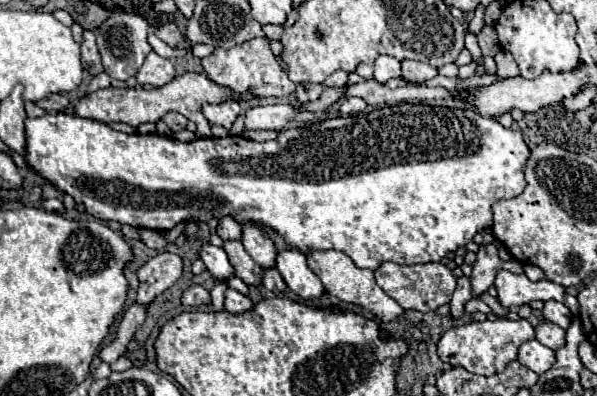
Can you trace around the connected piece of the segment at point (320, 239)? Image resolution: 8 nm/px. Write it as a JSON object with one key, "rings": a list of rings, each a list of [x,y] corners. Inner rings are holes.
{"rings":[[[398,104],[386,106],[382,110],[366,114],[346,116],[346,118],[326,118],[314,124],[306,124],[300,128],[280,130],[278,138],[272,142],[254,142],[244,136],[226,136],[226,138],[196,138],[192,142],[180,142],[172,136],[160,134],[124,134],[116,132],[110,126],[80,118],[68,116],[64,112],[46,114],[42,118],[26,118],[26,160],[28,164],[44,176],[52,186],[70,194],[76,202],[86,206],[86,212],[96,220],[116,220],[120,224],[130,224],[134,228],[148,228],[148,230],[172,230],[176,224],[194,220],[194,222],[208,222],[210,218],[224,218],[232,216],[236,222],[252,222],[258,226],[266,226],[276,230],[292,250],[308,254],[310,250],[340,250],[344,252],[358,268],[376,270],[382,262],[390,260],[402,266],[410,264],[426,264],[426,262],[440,262],[448,252],[464,248],[476,232],[492,226],[492,204],[502,198],[518,196],[524,186],[524,164],[530,158],[530,148],[526,146],[522,132],[514,132],[504,128],[494,118],[482,118],[472,108],[458,110],[458,108],[440,108],[440,106],[426,106],[426,104]]]}

